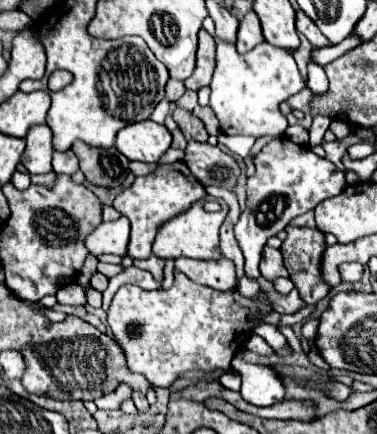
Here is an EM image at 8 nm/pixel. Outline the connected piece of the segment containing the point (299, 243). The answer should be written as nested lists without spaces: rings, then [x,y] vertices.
[[[287,226],[287,238],[283,242],[283,260],[289,270],[289,278],[301,294],[305,304],[317,304],[329,294],[329,286],[319,282],[319,254],[323,252],[325,238],[317,228],[293,228]]]

